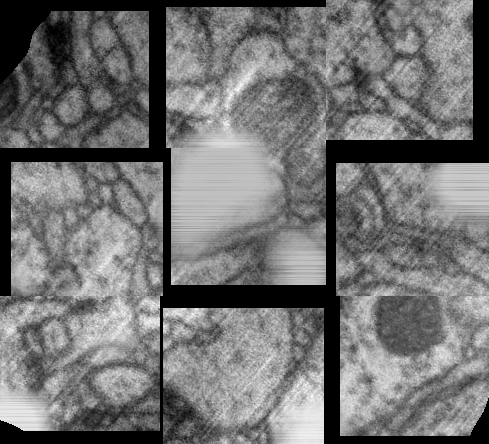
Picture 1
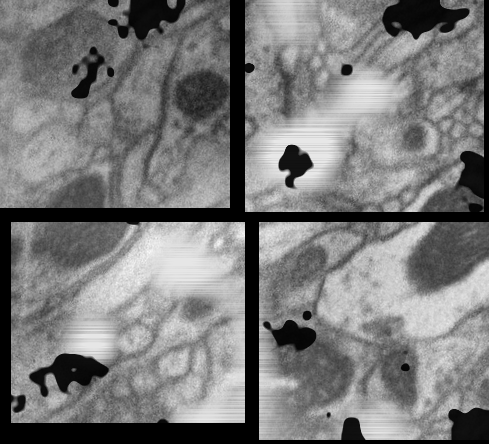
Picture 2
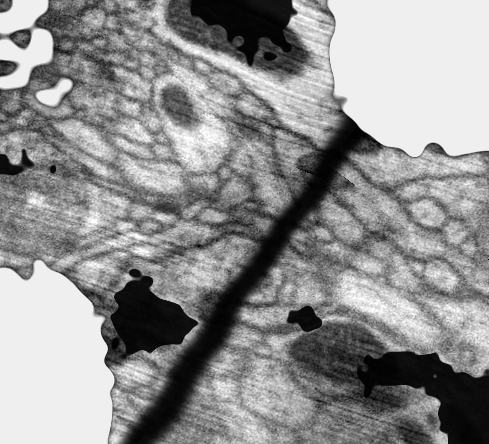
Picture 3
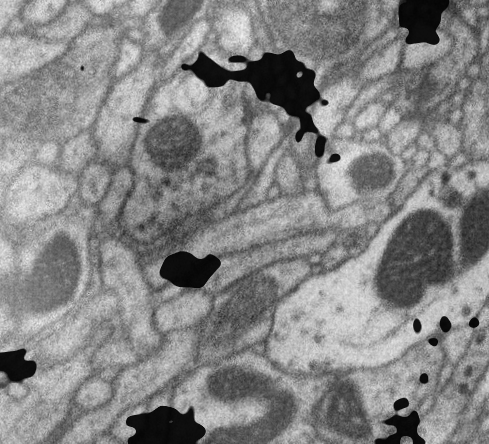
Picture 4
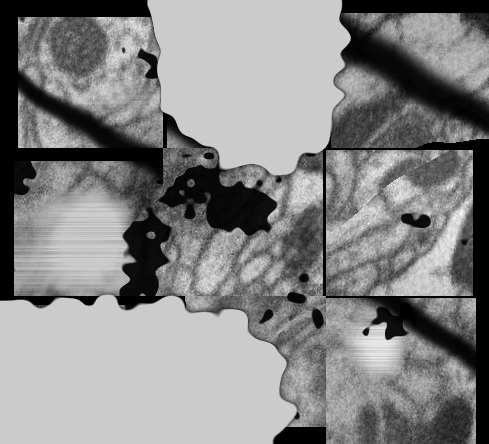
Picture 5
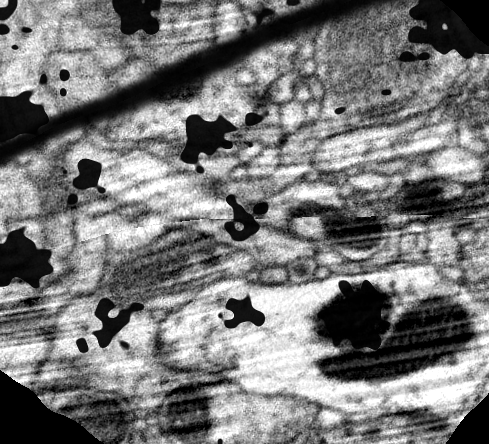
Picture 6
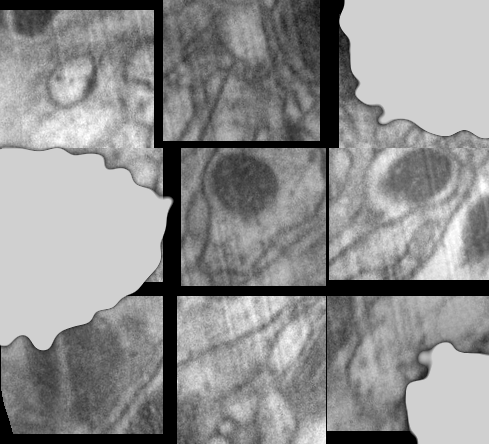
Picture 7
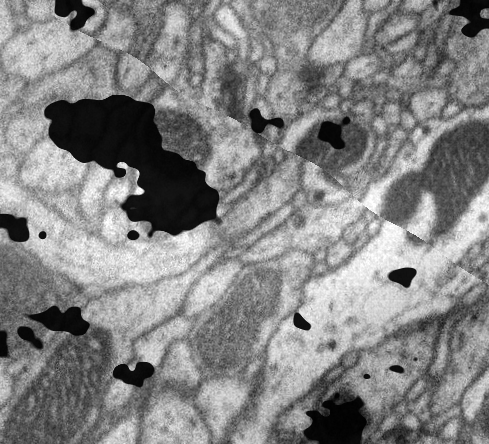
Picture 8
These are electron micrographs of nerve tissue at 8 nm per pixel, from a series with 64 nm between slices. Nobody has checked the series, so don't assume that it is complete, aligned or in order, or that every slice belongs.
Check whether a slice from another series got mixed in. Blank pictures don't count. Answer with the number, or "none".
1

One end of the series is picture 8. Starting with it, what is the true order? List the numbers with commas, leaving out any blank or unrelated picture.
8, 7, 6, 5, 4, 3, 2

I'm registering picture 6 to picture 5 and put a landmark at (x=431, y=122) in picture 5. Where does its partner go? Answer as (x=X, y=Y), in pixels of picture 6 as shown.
(x=138, y=417)

